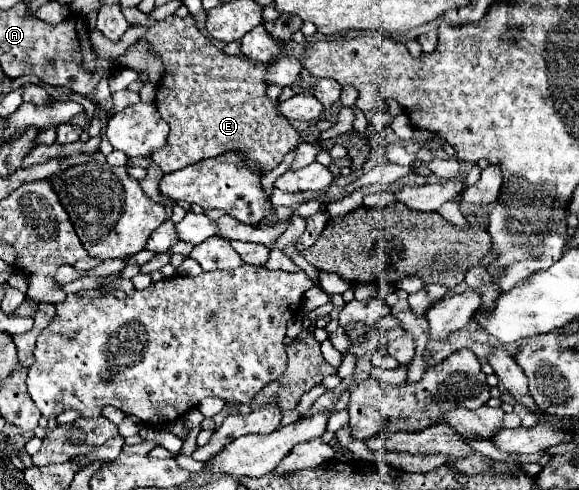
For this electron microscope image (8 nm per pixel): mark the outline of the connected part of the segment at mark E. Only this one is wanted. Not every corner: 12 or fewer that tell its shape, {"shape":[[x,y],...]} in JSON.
{"shape":[[192,16],[144,36],[164,60],[152,160],[176,172],[240,150],[268,172],[298,132],[268,64],[228,56]]}

